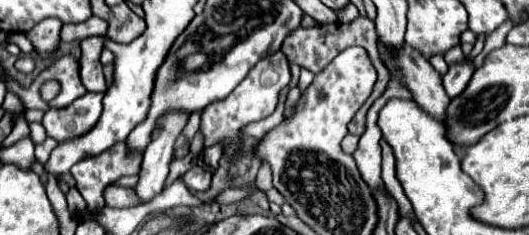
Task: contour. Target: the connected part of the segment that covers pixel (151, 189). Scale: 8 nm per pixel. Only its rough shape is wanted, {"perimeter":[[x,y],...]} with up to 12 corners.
{"perimeter":[[167,113],[145,149],[139,183],[143,201],[163,191],[175,141],[191,113]]}

